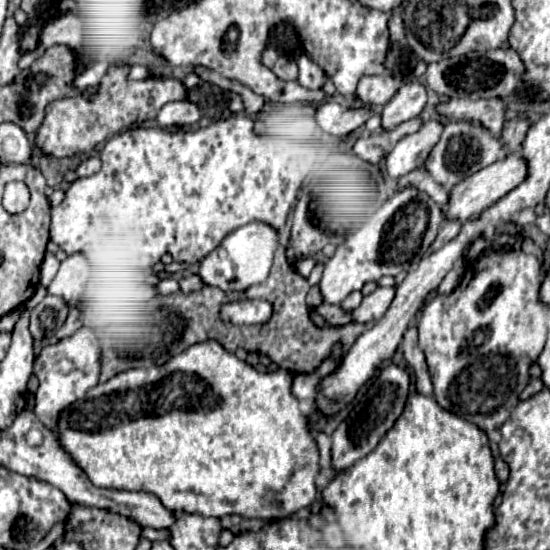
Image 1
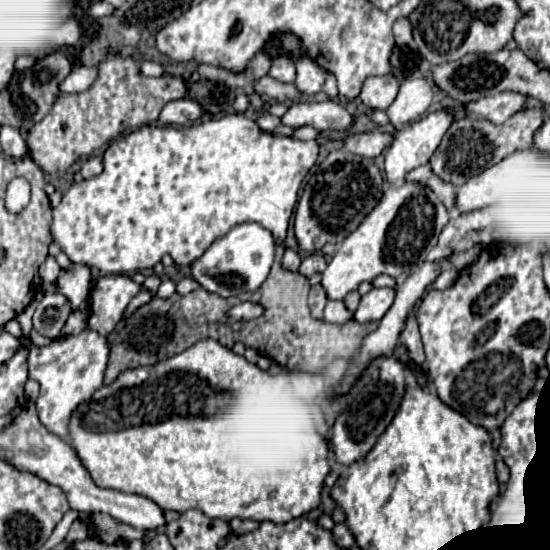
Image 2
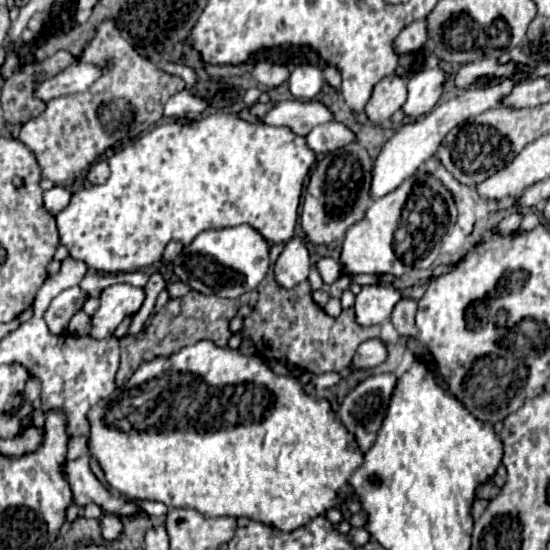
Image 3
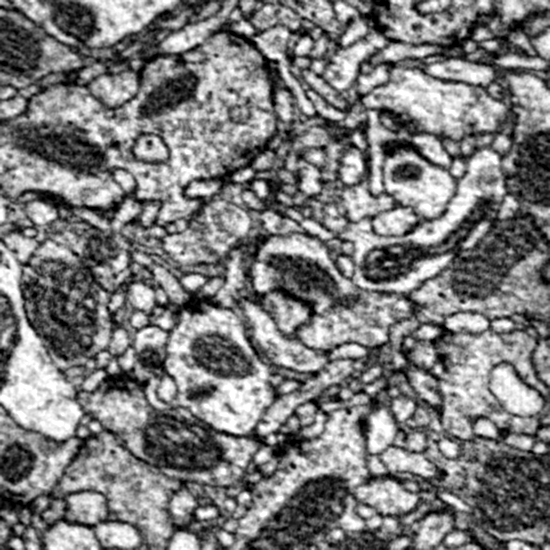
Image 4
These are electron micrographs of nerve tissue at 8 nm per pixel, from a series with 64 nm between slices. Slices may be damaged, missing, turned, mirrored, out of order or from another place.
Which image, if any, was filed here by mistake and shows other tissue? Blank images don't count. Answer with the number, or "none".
4

